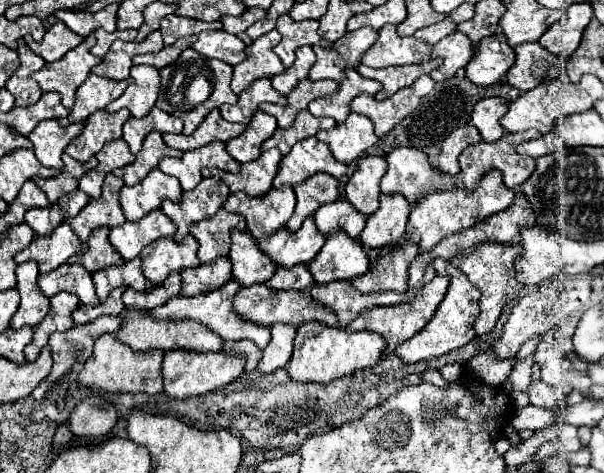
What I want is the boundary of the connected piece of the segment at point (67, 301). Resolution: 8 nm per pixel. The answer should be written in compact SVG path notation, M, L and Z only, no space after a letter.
M56 293L50 297L50 311L48 315L42 319L42 323L38 327L34 327L34 337L28 343L26 351L26 361L36 361L36 357L40 355L42 347L46 347L48 337L54 331L68 331L74 321L72 321L72 311L74 307L78 307L80 301L76 295L70 293Z

